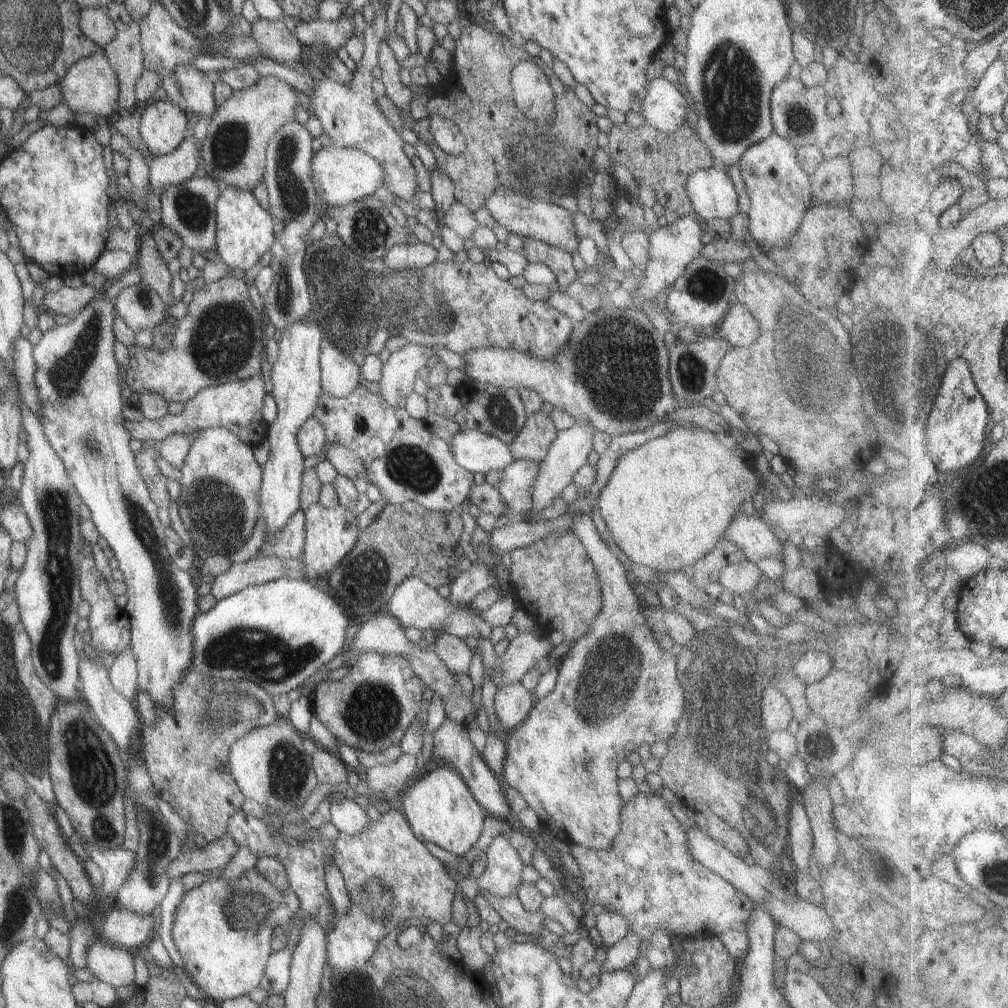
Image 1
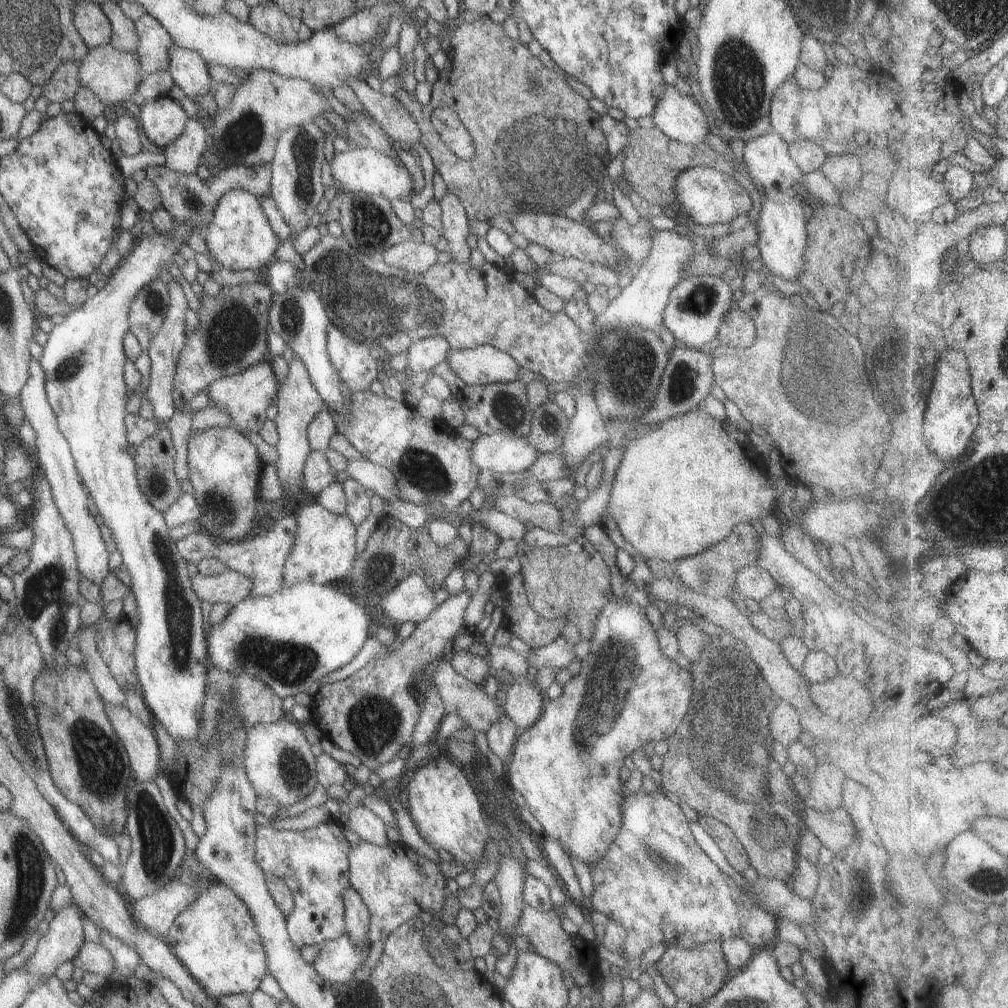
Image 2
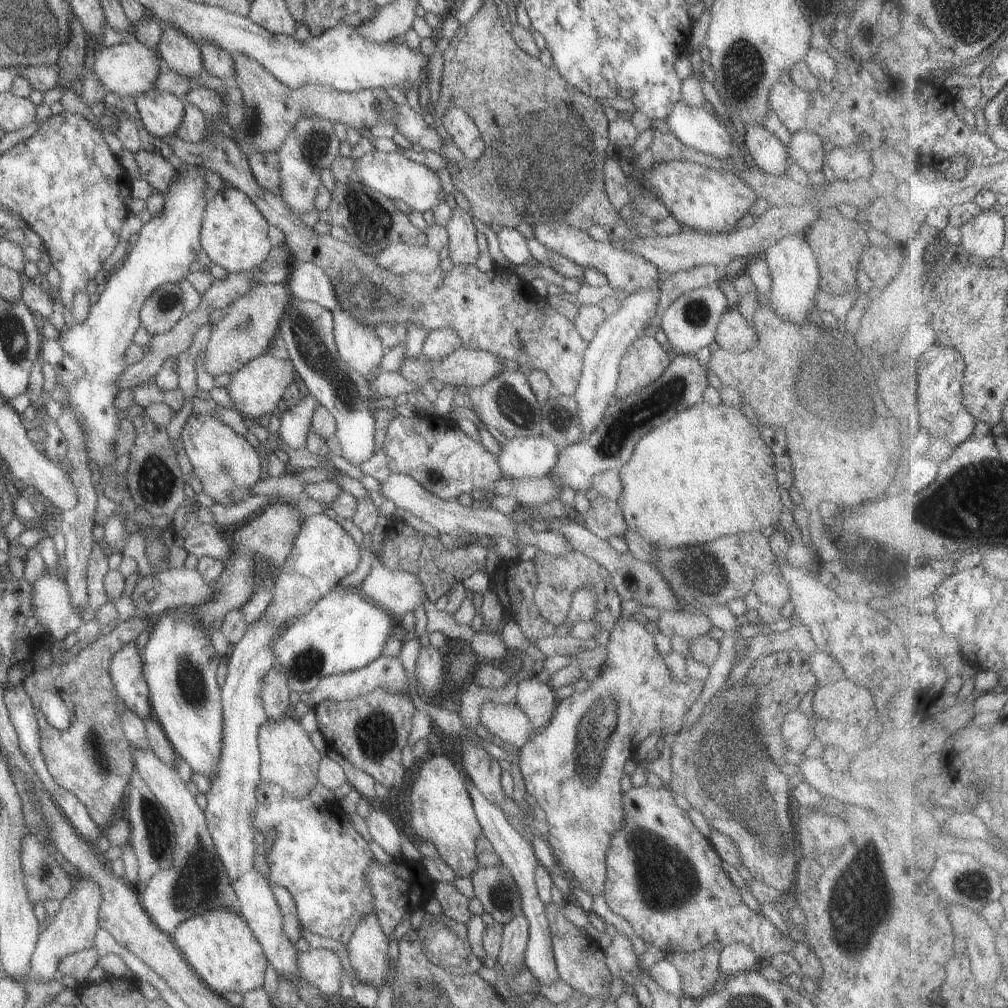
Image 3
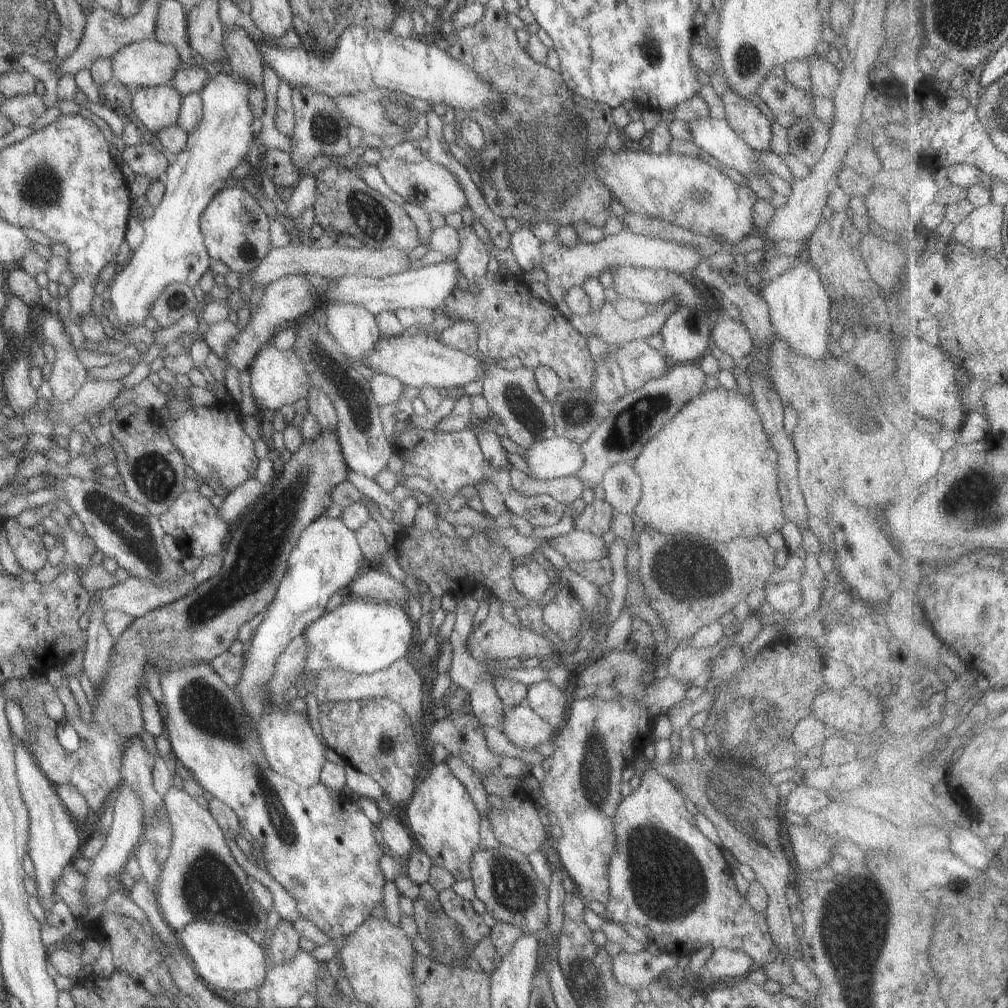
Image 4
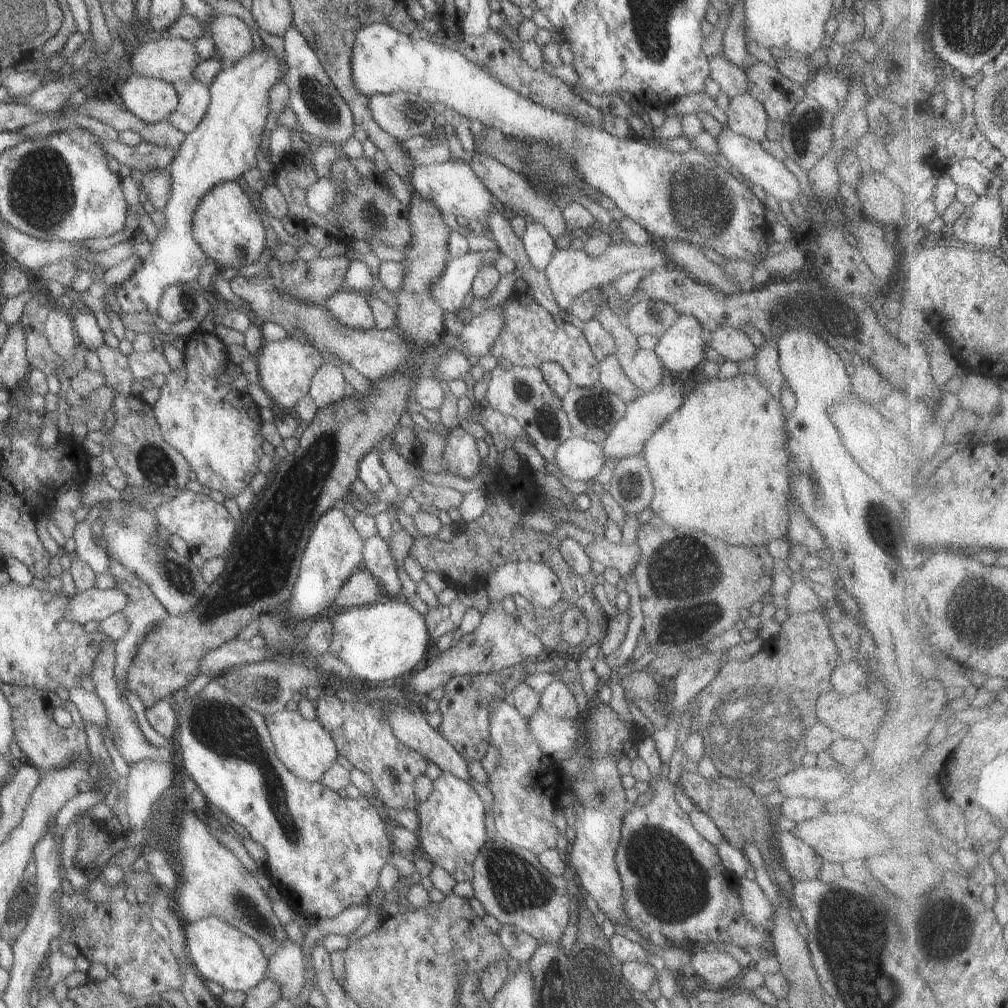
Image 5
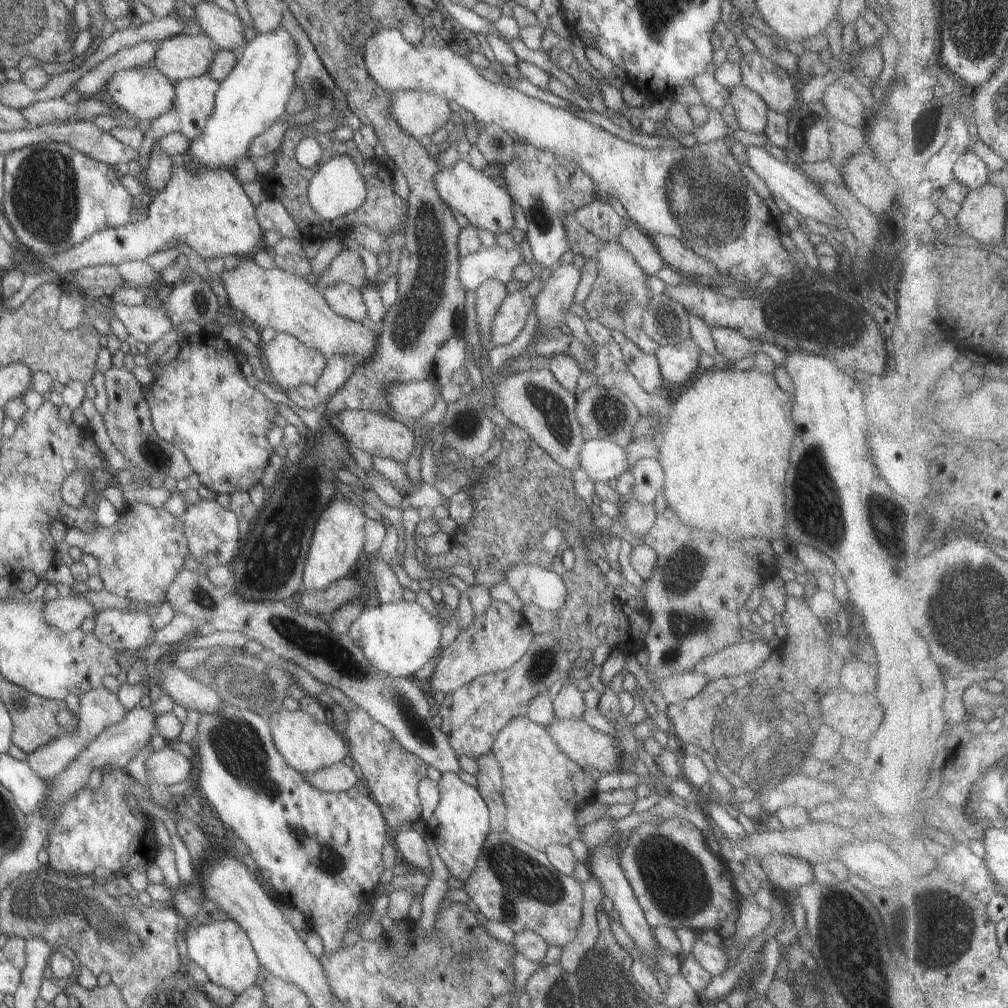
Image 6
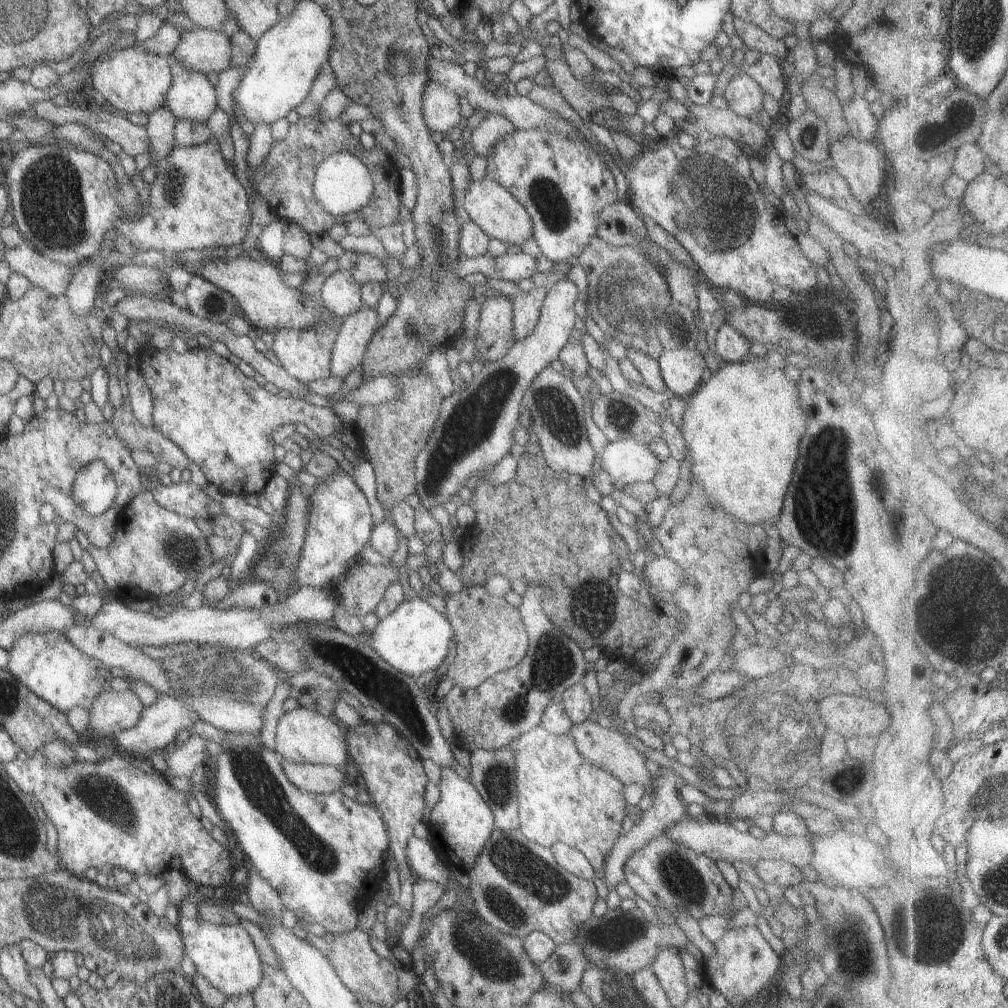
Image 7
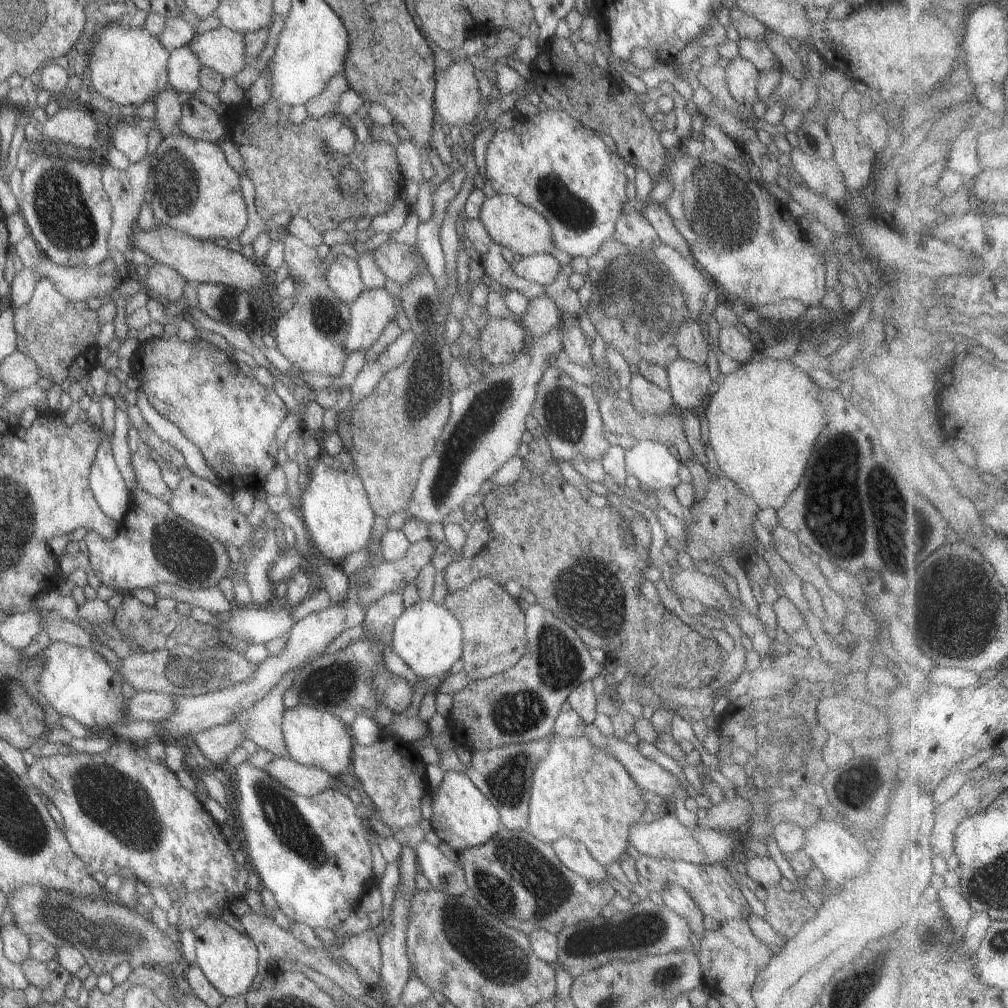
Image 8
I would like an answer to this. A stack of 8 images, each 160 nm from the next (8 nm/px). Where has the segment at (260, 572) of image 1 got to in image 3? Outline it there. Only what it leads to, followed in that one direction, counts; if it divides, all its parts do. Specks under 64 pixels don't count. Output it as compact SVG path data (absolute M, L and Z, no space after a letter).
M184 566L174 569L161 569L156 573L143 576L136 580L129 600L133 603L135 612L142 617L152 617L168 609L177 607L194 607L195 605L207 602L214 591L210 583L205 582L195 569L186 569Z

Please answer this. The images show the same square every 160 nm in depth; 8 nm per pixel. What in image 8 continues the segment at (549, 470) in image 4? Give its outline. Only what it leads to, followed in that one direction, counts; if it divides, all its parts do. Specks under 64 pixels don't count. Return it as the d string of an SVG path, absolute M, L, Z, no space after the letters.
M640 439L624 452L625 472L648 490L673 489L678 483L680 461L671 456L667 447L647 439Z

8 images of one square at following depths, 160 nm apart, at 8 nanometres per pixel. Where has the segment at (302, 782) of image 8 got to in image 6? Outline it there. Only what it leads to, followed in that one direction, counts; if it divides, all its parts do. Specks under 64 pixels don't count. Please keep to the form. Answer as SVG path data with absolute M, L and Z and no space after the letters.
M341 761L319 771L301 773L300 776L312 788L327 793L346 792L359 784L352 768L348 768Z

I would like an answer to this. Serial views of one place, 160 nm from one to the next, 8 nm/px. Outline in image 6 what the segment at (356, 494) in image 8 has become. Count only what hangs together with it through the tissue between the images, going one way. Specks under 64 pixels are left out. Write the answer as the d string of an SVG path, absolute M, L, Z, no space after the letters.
M340 495L333 497L326 504L313 528L303 562L297 595L325 590L343 576L347 576L351 570L355 571L355 562L364 546L363 524L365 520L363 512Z

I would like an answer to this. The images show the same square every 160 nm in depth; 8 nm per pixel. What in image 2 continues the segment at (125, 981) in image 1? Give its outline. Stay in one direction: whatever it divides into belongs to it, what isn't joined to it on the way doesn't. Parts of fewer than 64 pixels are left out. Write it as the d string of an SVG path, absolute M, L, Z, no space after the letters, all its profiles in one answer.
M85 941L70 961L75 969L97 973L105 978L112 971L110 954L99 942Z

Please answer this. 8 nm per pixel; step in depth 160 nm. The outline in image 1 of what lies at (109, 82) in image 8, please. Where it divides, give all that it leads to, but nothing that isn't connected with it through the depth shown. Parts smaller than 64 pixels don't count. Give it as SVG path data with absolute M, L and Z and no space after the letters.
M168 98L163 101L150 100L140 115L138 131L143 151L149 157L171 152L184 139L187 120L182 111Z

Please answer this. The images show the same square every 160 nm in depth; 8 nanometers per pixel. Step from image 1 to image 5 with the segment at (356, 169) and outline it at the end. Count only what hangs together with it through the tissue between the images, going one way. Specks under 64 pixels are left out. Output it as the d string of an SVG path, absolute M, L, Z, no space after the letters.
M461 159L430 165L415 165L408 175L407 186L411 188L411 192L432 204L441 215L463 216L468 221L484 223L487 215L494 209L491 202L493 195L475 176L472 168Z

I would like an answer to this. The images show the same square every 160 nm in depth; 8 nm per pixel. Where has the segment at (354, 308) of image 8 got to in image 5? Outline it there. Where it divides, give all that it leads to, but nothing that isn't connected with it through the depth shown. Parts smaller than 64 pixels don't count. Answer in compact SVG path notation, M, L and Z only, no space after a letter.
M323 363L310 378L307 394L320 409L345 397L345 377L339 367Z

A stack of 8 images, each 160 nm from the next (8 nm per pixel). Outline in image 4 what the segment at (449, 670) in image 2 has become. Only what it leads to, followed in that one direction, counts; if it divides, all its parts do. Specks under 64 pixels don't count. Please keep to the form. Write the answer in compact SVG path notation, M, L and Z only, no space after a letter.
M526 704L504 708L501 732L518 749L534 750L539 744L552 740L557 729L541 720Z

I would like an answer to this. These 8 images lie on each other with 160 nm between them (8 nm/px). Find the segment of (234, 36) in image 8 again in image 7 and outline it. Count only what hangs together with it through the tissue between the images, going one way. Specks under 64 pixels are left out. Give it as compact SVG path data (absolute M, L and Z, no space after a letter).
M221 30L182 31L170 61L203 75L221 73L229 69L229 40Z

